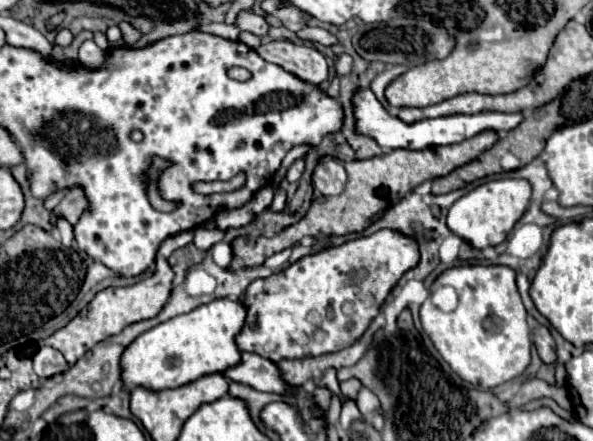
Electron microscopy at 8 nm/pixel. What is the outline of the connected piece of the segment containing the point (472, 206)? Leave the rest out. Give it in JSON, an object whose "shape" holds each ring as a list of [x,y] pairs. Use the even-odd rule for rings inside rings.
{"shape":[[[503,178],[503,180],[491,180],[487,184],[477,186],[463,198],[459,198],[447,214],[447,228],[459,236],[461,240],[469,242],[473,248],[483,250],[487,246],[501,244],[507,234],[513,230],[517,220],[523,216],[527,204],[531,200],[531,186],[525,180],[517,178]]]}

